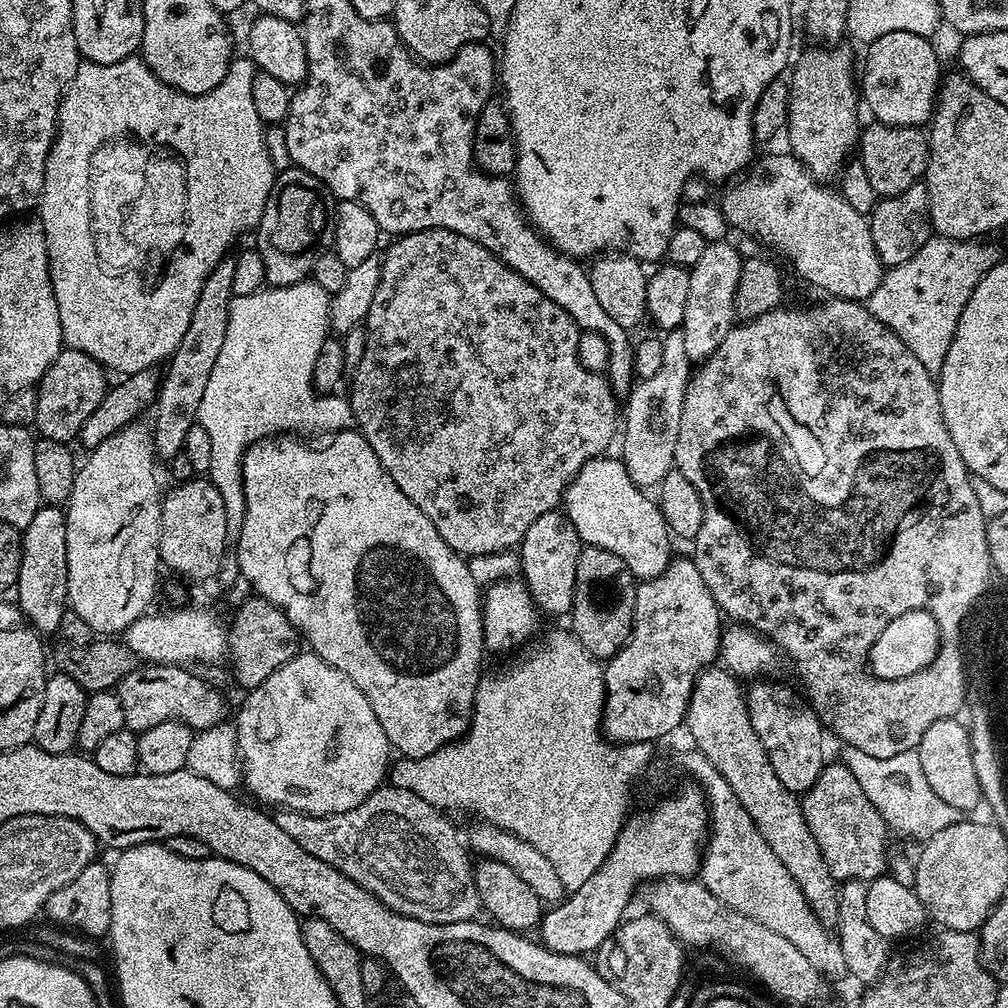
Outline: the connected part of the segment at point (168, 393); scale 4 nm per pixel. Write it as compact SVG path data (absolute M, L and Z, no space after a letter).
M222 259L218 262L218 266L214 266L214 270L210 270L202 286L202 294L198 294L198 306L194 306L190 326L186 326L186 334L182 334L182 342L178 342L176 351L167 361L168 374L163 375L154 403L156 428L151 429L152 446L155 455L161 461L164 459L164 462L170 462L182 452L186 434L190 434L190 426L198 423L202 394L206 390L206 382L210 382L210 370L214 370L214 362L218 362L222 342L226 339L233 286L234 259Z

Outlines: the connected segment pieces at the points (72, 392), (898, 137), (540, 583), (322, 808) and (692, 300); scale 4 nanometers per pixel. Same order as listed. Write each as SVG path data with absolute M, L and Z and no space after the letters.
M67 346L61 348L60 356L58 358L54 358L52 365L44 371L44 377L41 378L39 385L36 388L38 410L36 411L36 423L34 425L35 431L37 433L40 431L39 435L45 440L53 440L54 442L62 442L63 444L68 444L69 442L72 442L72 440L75 441L80 435L80 431L82 430L83 423L86 422L86 418L88 418L90 414L94 413L94 410L97 410L98 404L102 402L104 394L108 392L110 388L110 381L108 382L104 375L106 375L104 365L99 364L94 358L90 358L90 354L82 354L82 350L74 350L73 348Z
M872 122L858 137L858 160L877 197L897 196L919 181L928 167L928 141L923 127L894 126Z
M553 510L542 514L542 518L538 518L530 530L526 530L523 542L518 545L518 568L532 600L543 615L545 612L548 616L567 617L571 613L576 567L581 551L582 541L578 530L574 530L563 511Z
M297 654L293 660L286 662L266 682L262 682L257 688L251 689L240 708L240 713L234 716L236 726L236 740L239 748L239 759L242 761L242 784L248 787L258 799L259 803L273 804L273 809L287 810L289 812L304 812L308 816L333 816L354 810L360 805L371 792L385 783L390 772L390 760L388 764L388 752L390 745L366 694L354 686L354 682L346 674L342 674L334 666L330 666L320 656L315 654Z
M712 242L702 253L702 259L694 262L689 271L690 291L686 297L686 318L682 331L686 338L686 358L693 362L703 362L711 358L714 350L722 346L726 334L734 327L736 307L734 294L738 290L740 265L742 256L739 256L728 242Z

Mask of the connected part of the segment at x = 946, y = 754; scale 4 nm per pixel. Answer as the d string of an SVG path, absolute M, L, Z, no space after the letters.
M953 718L934 722L929 730L926 730L916 751L931 789L947 805L954 806L957 813L968 814L971 813L968 811L976 809L978 804L981 805L984 799L981 782L977 776L977 770L974 768L969 727L958 721L959 719Z

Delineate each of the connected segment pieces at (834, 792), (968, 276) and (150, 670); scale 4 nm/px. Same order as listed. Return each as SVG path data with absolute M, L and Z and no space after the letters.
M843 762L825 763L812 789L803 793L802 803L804 817L822 850L822 858L826 858L826 866L830 866L837 881L871 882L885 875L889 825Z
M935 234L920 247L918 254L906 262L889 267L880 280L878 290L870 294L866 306L882 326L894 330L902 342L906 342L906 350L922 362L928 372L939 374L946 362L946 354L950 354L950 342L954 342L954 334L958 330L958 318L962 318L962 310L966 310L966 302L970 302L970 294L982 282L982 278L998 263L998 255L984 242L967 240L951 240Z
M149 663L147 666L135 668L133 672L126 674L126 678L122 678L118 685L118 695L124 714L124 727L139 734L171 720L180 720L183 724L189 724L193 730L214 727L215 724L223 721L226 716L223 698L202 677L191 676L188 671L187 667L178 664Z

